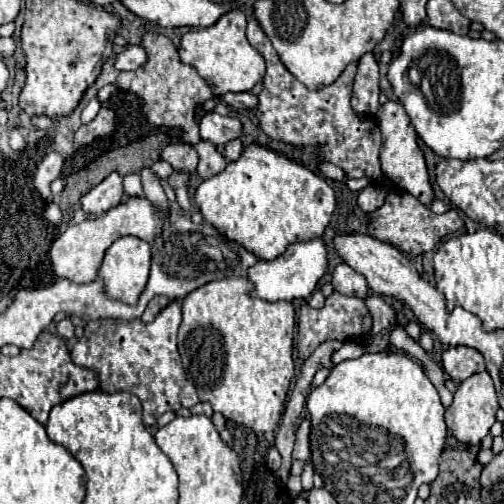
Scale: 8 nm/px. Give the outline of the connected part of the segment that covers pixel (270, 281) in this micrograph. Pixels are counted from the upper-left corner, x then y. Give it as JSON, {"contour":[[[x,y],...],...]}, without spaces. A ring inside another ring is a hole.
{"contour":[[[321,238],[309,240],[309,242],[297,242],[287,246],[285,254],[279,258],[265,262],[259,260],[255,266],[247,268],[247,280],[253,284],[253,290],[249,296],[277,302],[277,300],[299,300],[299,298],[309,298],[311,292],[315,290],[317,282],[327,270],[327,258],[325,258],[325,242]]]}

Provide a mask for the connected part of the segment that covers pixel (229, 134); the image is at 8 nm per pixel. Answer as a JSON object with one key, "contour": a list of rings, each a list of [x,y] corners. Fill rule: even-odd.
{"contour":[[[207,112],[199,122],[199,136],[205,142],[211,142],[217,152],[225,150],[225,144],[241,136],[241,122],[233,116],[219,116]]]}

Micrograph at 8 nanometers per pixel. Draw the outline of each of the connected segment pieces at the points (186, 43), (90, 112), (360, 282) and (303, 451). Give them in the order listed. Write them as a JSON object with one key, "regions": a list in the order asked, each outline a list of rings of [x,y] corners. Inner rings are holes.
{"regions":[[[[231,10],[223,14],[213,26],[189,30],[181,38],[179,56],[185,64],[195,66],[199,76],[209,84],[211,92],[219,98],[227,92],[247,92],[263,80],[265,62],[263,56],[247,42],[245,36],[247,18],[241,10]]],[[[93,98],[93,100],[89,100],[89,104],[85,106],[85,112],[81,114],[81,120],[87,124],[87,122],[91,122],[95,116],[97,116],[97,112],[99,112],[99,108],[101,108],[101,102],[97,100],[97,98]]],[[[337,264],[333,268],[333,278],[331,284],[337,292],[347,294],[347,296],[357,296],[357,298],[365,298],[369,294],[367,282],[361,274],[357,274],[353,268],[349,268],[347,264]]],[[[307,418],[299,424],[297,432],[295,432],[295,448],[293,448],[293,460],[303,460],[307,462],[311,458],[309,452],[309,422]]]]}

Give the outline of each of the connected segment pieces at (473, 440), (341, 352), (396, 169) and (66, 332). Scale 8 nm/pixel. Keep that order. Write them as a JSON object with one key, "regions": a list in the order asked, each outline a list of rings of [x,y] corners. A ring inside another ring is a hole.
{"regions":[[[[487,372],[473,374],[471,378],[463,380],[453,396],[453,404],[445,410],[445,422],[449,432],[465,446],[479,446],[479,442],[489,434],[489,428],[495,422],[495,414],[499,410],[495,386]]],[[[347,341],[343,343],[343,346],[335,352],[333,356],[333,364],[339,364],[341,360],[355,359],[364,353],[362,344],[354,341]]],[[[397,101],[385,102],[381,106],[381,110],[377,112],[377,120],[381,126],[381,134],[383,134],[383,146],[380,151],[380,163],[382,171],[387,174],[387,178],[391,178],[401,190],[407,190],[409,194],[413,194],[421,204],[431,206],[433,202],[433,188],[429,182],[429,172],[425,166],[425,158],[423,152],[417,144],[417,132],[409,122],[409,116],[405,114],[403,106]]],[[[65,318],[65,320],[57,322],[57,324],[55,324],[55,330],[57,330],[57,334],[59,334],[61,338],[65,338],[65,340],[69,340],[69,338],[73,338],[73,336],[75,336],[75,326],[71,324],[71,320],[69,320],[69,318]]]]}

